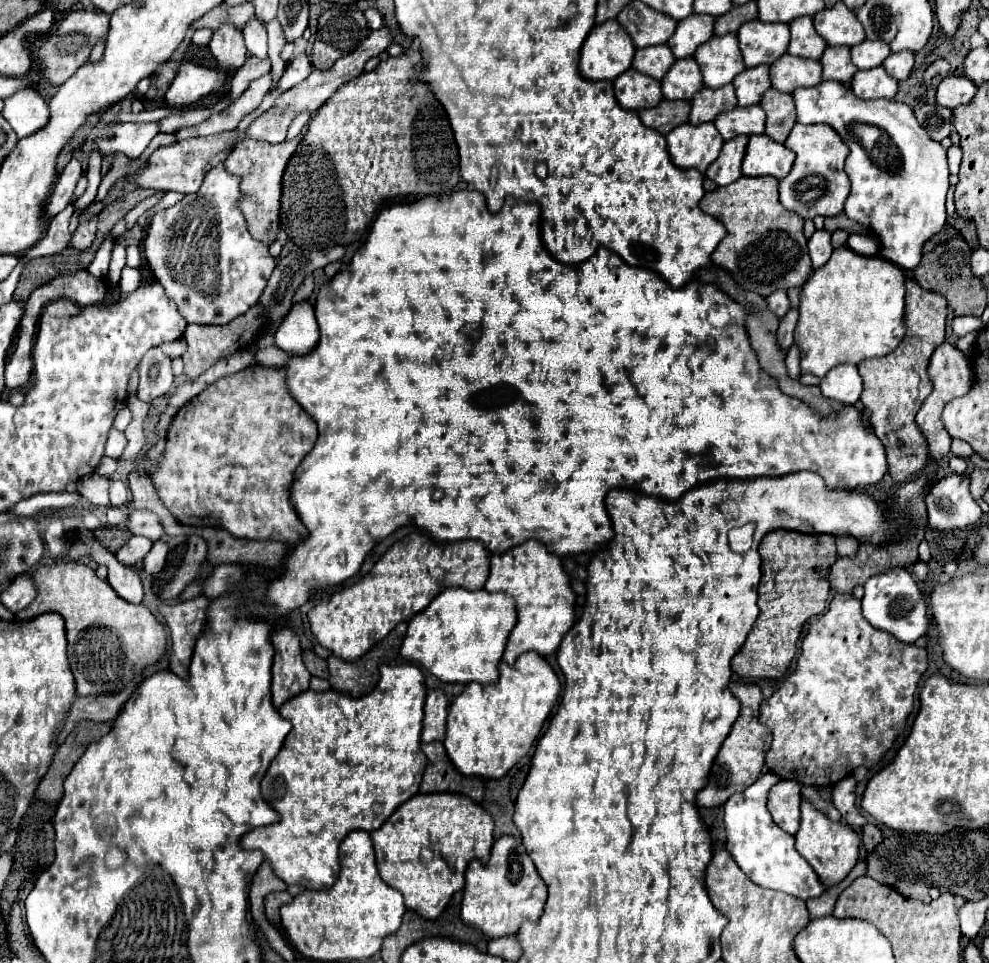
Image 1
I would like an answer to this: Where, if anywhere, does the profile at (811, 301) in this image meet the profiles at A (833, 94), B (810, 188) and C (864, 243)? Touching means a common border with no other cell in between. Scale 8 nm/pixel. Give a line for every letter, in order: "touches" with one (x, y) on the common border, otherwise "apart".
A: touches (890, 262)
B: apart
C: touches (860, 254)

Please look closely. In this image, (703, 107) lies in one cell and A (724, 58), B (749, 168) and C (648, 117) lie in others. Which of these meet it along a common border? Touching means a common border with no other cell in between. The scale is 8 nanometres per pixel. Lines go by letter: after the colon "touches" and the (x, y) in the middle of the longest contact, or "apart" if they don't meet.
A: touches (717, 88)
B: apart
C: touches (689, 111)

